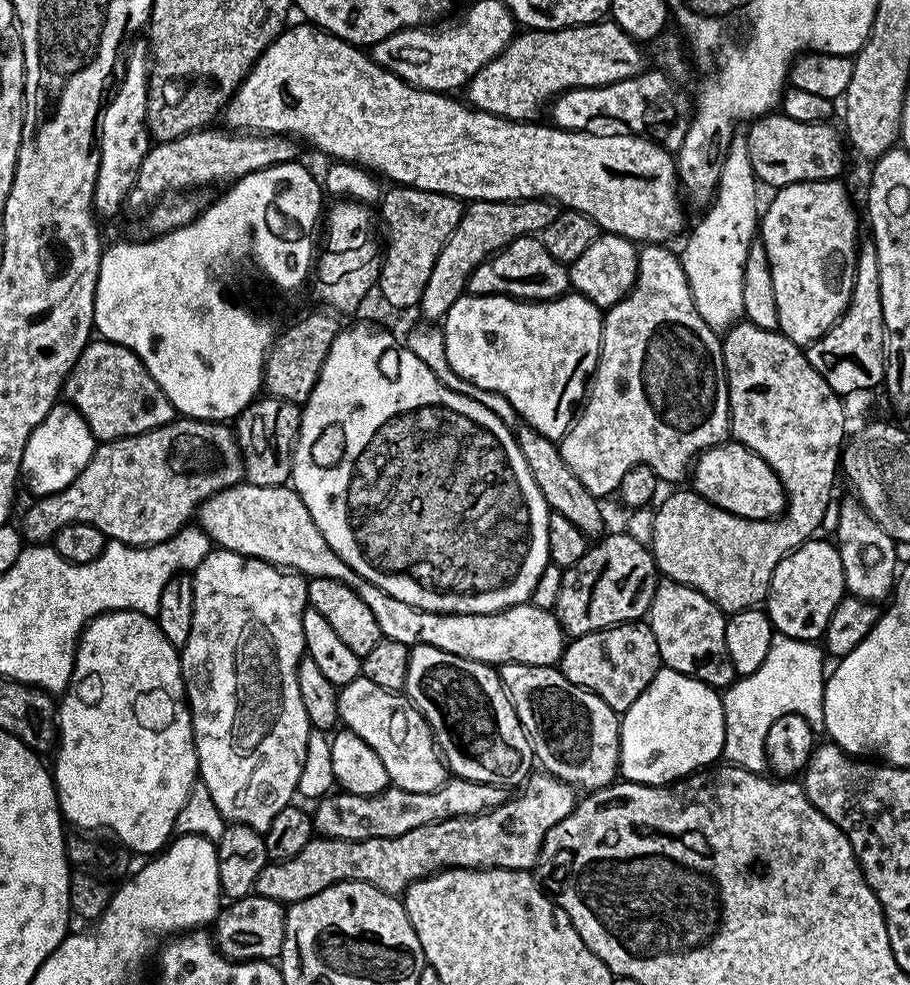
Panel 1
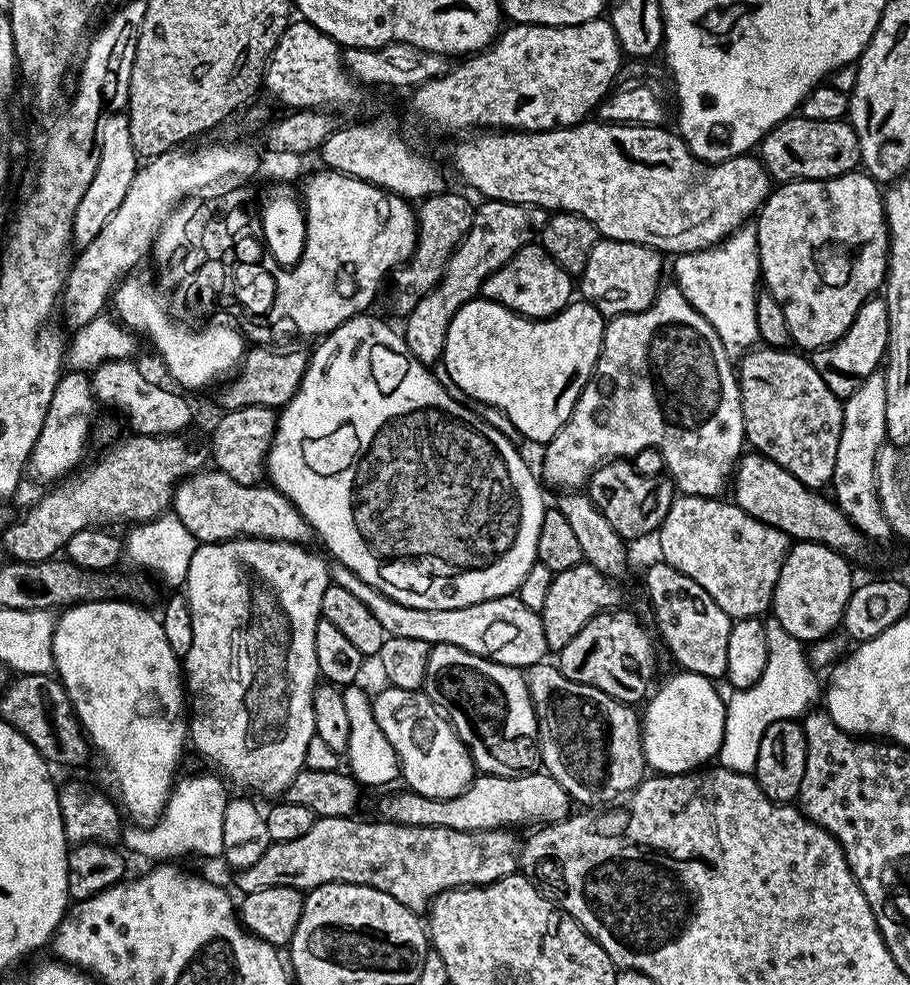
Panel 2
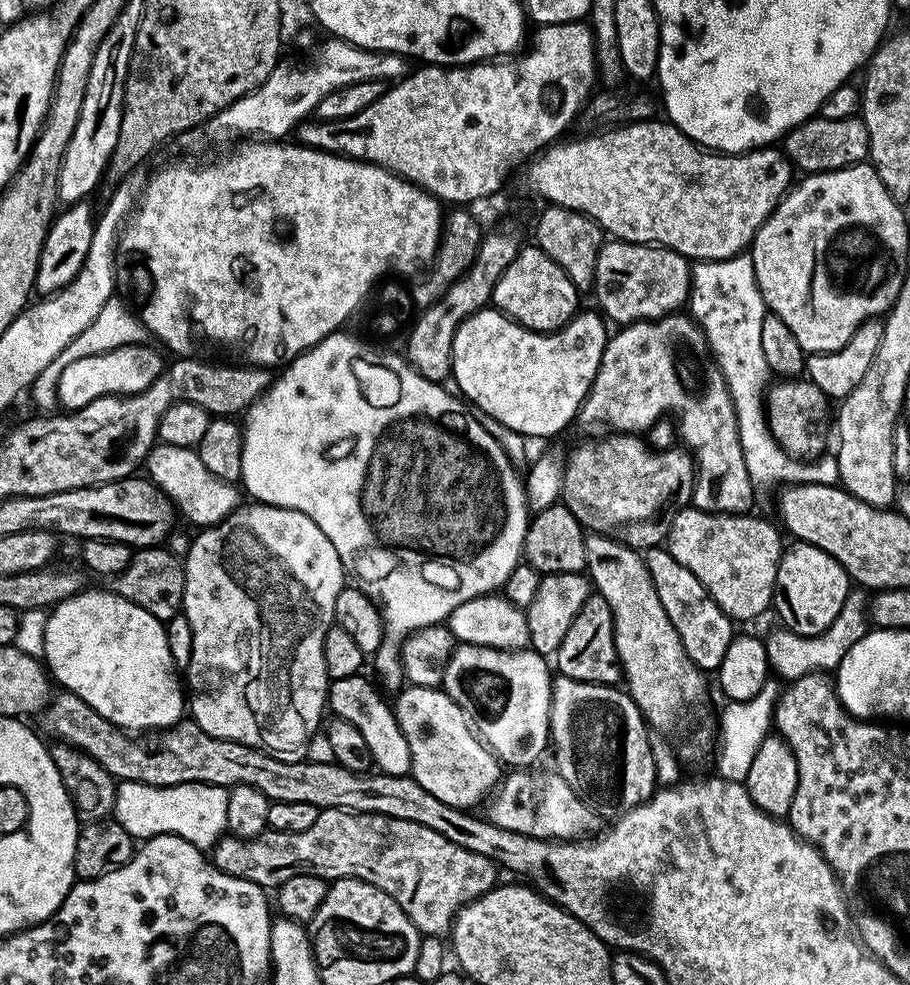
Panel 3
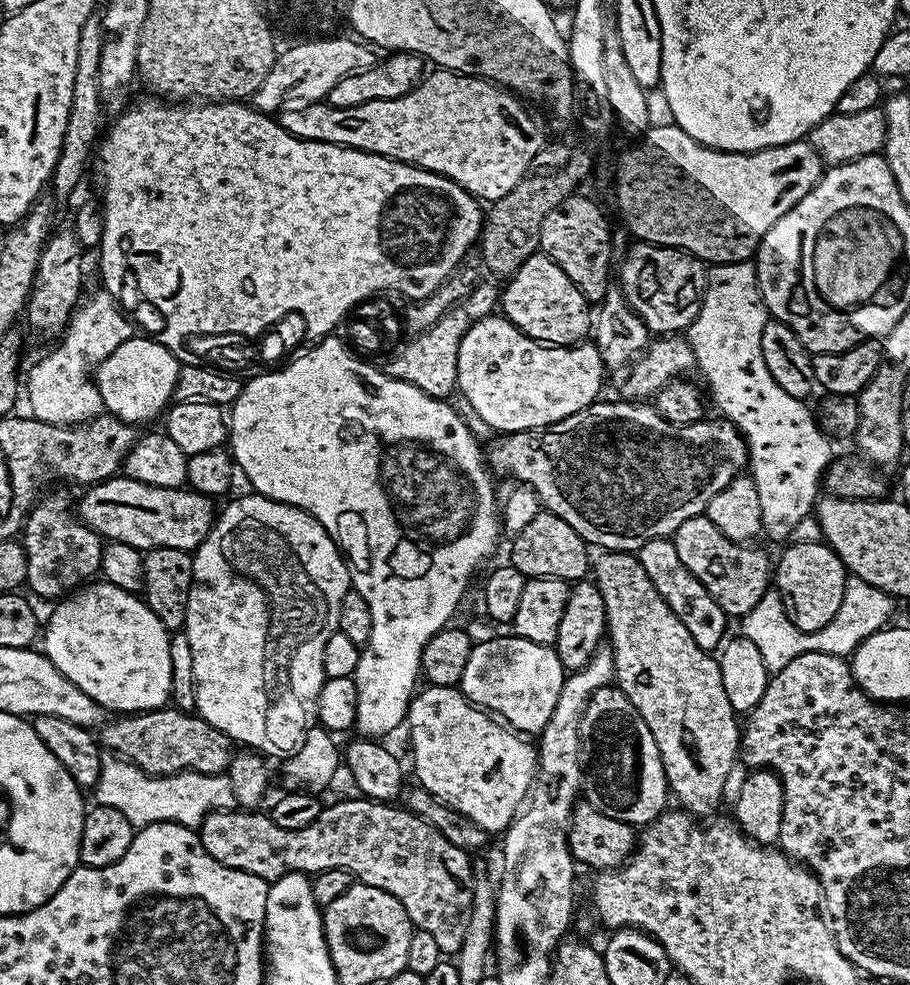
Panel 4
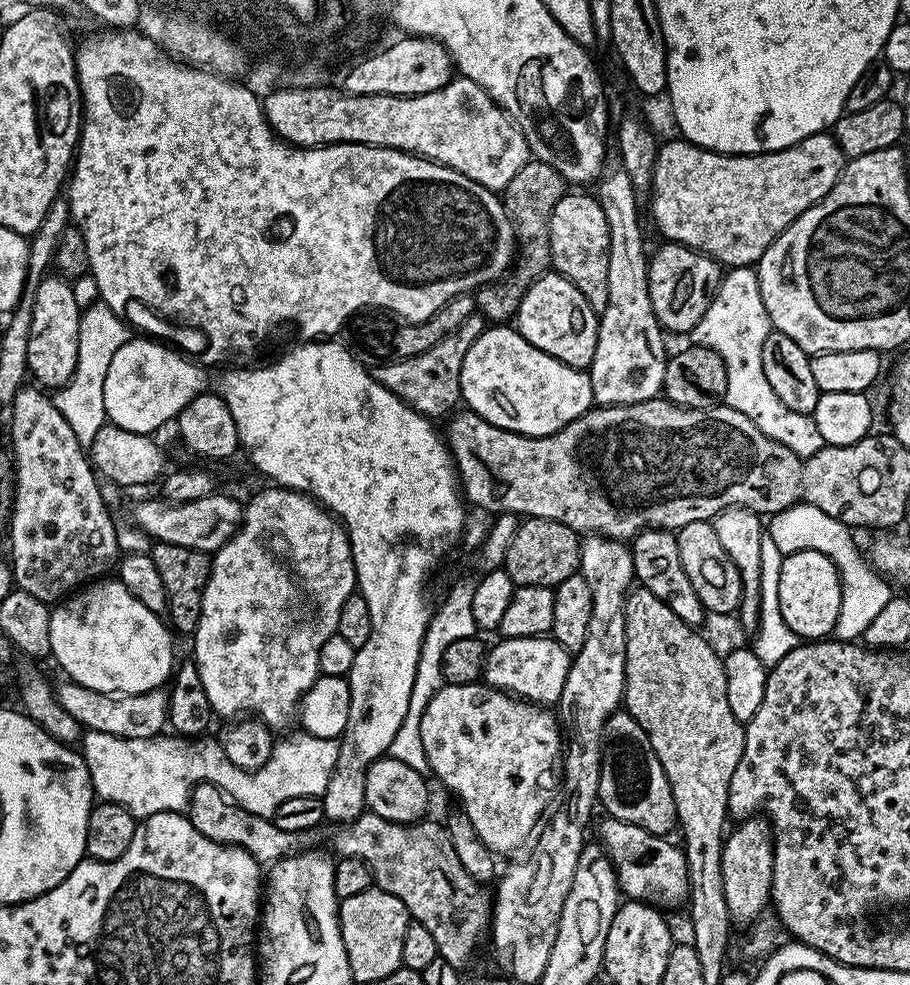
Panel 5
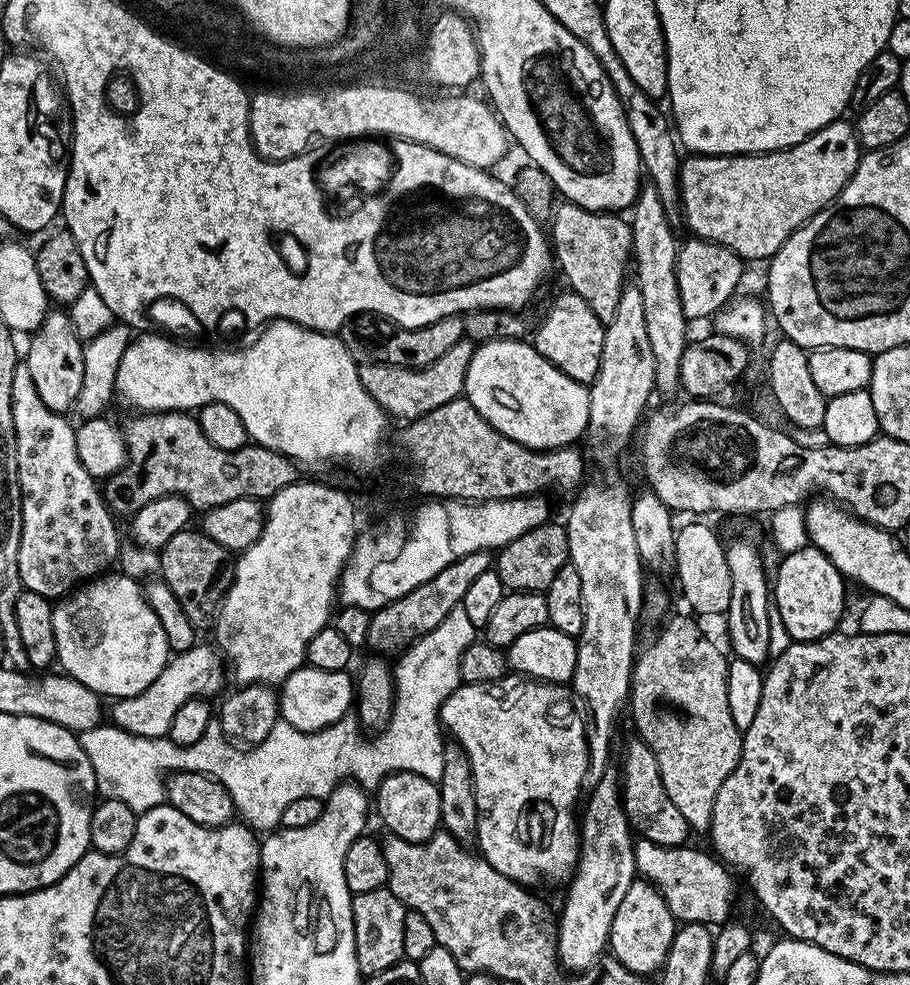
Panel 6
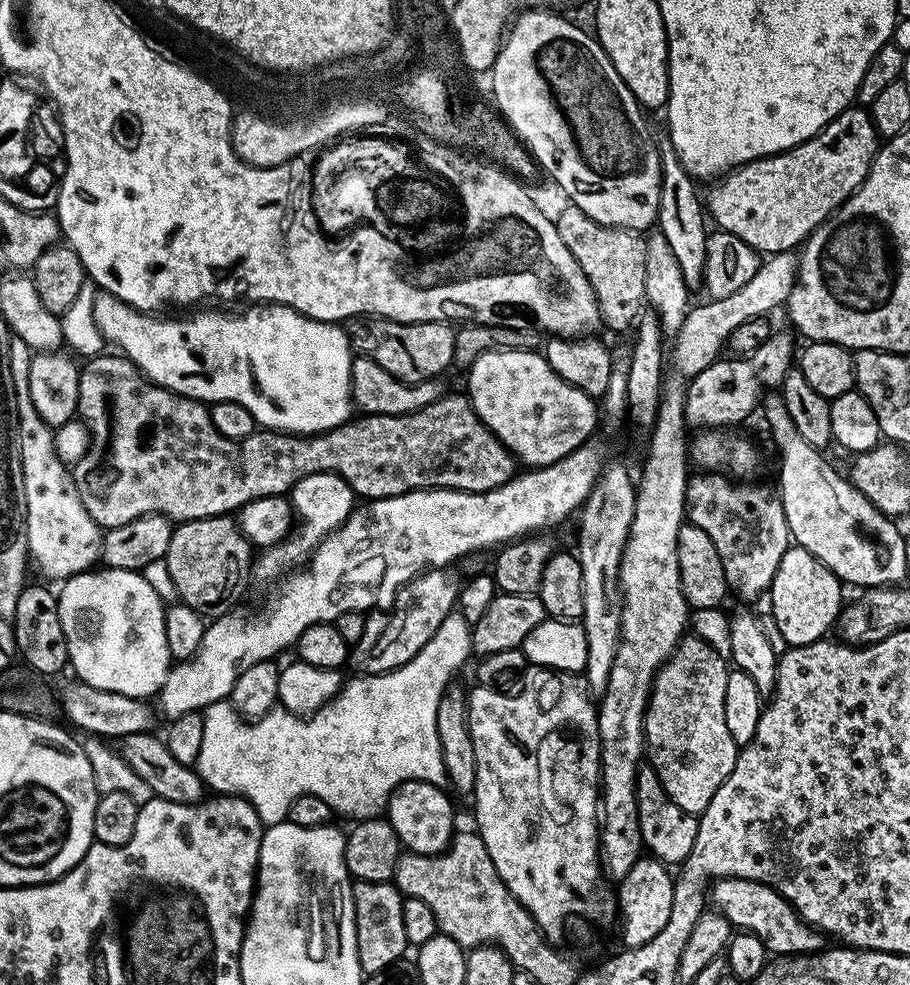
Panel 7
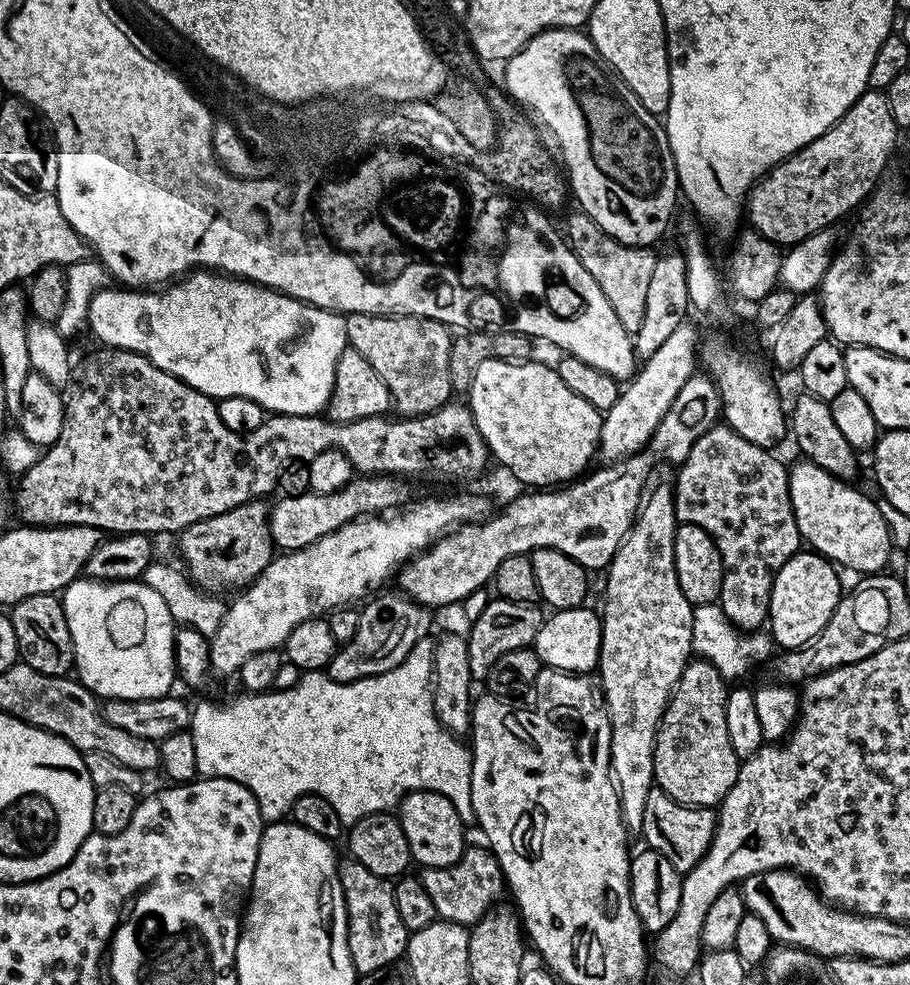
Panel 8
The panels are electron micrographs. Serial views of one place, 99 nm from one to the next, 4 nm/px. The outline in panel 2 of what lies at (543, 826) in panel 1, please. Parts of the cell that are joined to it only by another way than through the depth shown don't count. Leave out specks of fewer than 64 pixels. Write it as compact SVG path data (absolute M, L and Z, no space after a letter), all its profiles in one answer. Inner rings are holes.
M352 816L342 818L319 817L302 834L290 842L273 842L254 862L254 866L239 869L235 873L236 884L241 893L266 890L274 886L290 886L301 890L311 890L323 884L361 884L390 894L411 912L424 914L436 897L449 892L451 888L479 888L481 884L493 884L518 872L518 840L516 832L506 828L495 828L485 832L463 832L434 826L402 826L391 824L389 820L356 820Z

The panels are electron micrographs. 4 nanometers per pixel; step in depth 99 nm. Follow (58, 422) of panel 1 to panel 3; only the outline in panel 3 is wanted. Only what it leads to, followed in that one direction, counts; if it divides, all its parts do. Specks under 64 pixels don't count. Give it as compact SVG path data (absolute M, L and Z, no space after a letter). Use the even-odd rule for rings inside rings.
M143 343L124 344L109 352L94 354L92 357L71 362L66 366L66 370L62 371L62 376L58 380L59 407L64 410L75 410L94 402L94 398L138 396L141 392L146 392L166 367L165 361L160 361L159 354L148 347Z

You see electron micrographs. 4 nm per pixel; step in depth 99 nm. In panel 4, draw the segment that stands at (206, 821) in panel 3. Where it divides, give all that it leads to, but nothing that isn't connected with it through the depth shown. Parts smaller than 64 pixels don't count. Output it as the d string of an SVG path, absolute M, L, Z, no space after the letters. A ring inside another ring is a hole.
M115 754L100 757L100 773L94 789L95 803L114 806L122 810L134 826L174 822L193 830L199 829L210 812L224 810L230 804L228 777L224 774L211 776L201 772L175 772L173 776L152 776L136 764L129 764Z

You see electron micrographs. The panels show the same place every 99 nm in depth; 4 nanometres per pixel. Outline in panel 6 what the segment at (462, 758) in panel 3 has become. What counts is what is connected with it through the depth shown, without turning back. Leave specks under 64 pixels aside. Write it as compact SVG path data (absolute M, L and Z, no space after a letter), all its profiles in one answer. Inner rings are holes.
M509 674L503 676L495 684L461 684L455 688L446 698L446 702L440 707L440 723L450 733L451 739L457 744L461 744L470 758L470 766L474 774L474 790L478 798L478 826L476 835L478 837L479 851L485 860L494 866L506 878L516 881L517 884L533 886L540 880L549 880L552 884L563 885L571 881L572 873L576 871L578 859L578 849L580 838L578 835L578 816L572 813L572 807L576 804L576 799L580 796L580 787L586 784L588 775L588 738L586 735L586 720L582 715L581 709L574 703L574 696L565 685L549 684L531 679L523 674Z

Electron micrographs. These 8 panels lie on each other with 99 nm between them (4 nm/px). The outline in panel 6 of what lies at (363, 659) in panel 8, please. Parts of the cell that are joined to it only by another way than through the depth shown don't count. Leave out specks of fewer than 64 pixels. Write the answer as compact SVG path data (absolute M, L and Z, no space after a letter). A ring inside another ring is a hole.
M488 552L466 554L450 566L446 566L446 570L434 574L434 578L430 582L410 590L410 594L398 598L385 608L375 609L372 612L367 647L373 648L376 651L373 653L376 654L388 654L384 652L396 651L399 653L413 640L425 636L430 630L434 630L434 626L438 626L438 622L442 622L442 618L446 618L446 614L450 614L450 610L463 605L464 595L470 582L474 582L474 578L478 578L478 574L489 571L493 564L493 557Z

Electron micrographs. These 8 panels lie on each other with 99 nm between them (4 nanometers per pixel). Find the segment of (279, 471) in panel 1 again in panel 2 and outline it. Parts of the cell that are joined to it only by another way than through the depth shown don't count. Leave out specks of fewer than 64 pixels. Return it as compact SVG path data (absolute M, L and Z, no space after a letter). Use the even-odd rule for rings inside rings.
M246 406L242 410L224 412L221 417L213 426L210 439L210 460L215 471L234 478L234 482L242 482L242 486L259 485L266 476L268 451L276 433L277 413L271 408Z

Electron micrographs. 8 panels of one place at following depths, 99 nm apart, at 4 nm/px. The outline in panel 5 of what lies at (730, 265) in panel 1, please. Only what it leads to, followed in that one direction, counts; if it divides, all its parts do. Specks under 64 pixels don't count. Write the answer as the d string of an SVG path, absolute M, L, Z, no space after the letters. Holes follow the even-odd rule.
M755 267L728 268L720 277L720 285L712 296L706 314L702 314L700 321L692 327L690 340L693 344L701 344L714 350L722 358L726 370L726 390L722 400L727 407L746 414L746 418L750 418L754 426L762 430L764 436L774 438L774 442L782 442L782 446L794 450L794 454L798 454L801 458L813 456L819 448L825 447L822 434L818 434L818 426L812 421L811 415L803 416L790 410L790 406L782 406L782 398L774 394L774 386L766 382L766 370L762 370L762 342L766 342L771 331L773 327L766 314L766 306L762 302L762 290L758 286Z

